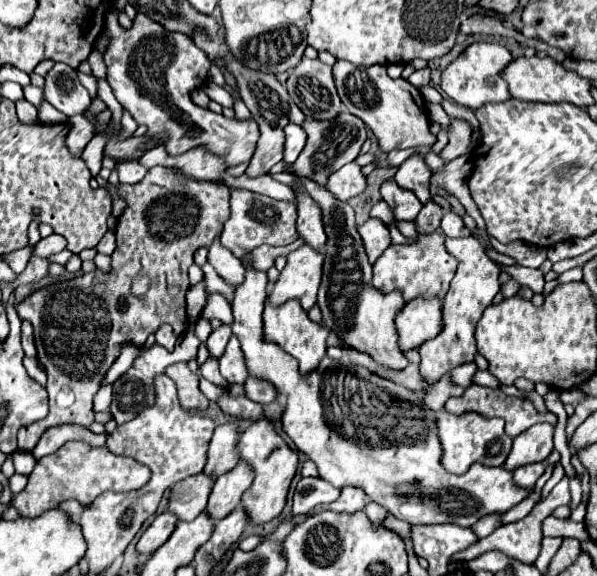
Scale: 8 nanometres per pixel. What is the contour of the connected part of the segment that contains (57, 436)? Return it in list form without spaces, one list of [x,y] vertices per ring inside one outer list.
[[[59,425],[59,427],[51,427],[47,429],[47,433],[43,433],[43,437],[39,439],[39,445],[31,451],[31,455],[35,459],[41,459],[43,455],[55,453],[55,449],[59,449],[63,443],[73,441],[73,439],[81,439],[87,441],[89,445],[105,445],[105,433],[95,435],[91,431],[87,431],[85,427],[77,427],[77,425]]]

